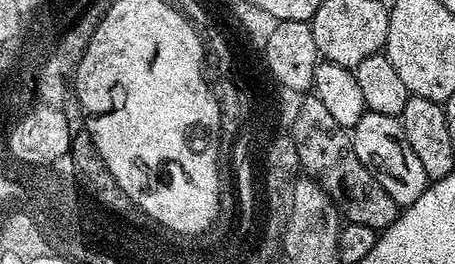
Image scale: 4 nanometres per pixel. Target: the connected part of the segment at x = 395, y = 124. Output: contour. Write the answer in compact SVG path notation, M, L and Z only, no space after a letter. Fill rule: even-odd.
M366 111L351 132L352 146L362 165L389 192L396 205L407 208L410 203L417 201L422 191L428 188L430 179L418 160L418 155L410 147L399 118L381 115L377 112Z

